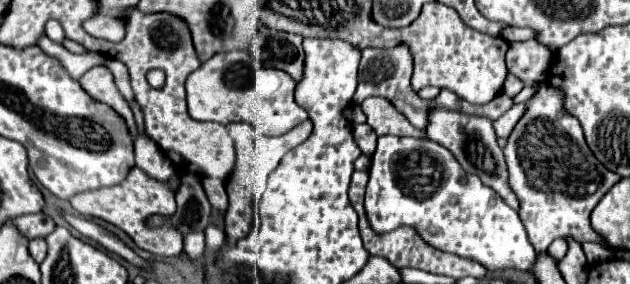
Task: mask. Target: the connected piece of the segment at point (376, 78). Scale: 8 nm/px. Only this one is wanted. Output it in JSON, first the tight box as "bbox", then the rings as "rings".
{"bbox":[354,45,514,129],"rings":[[[396,45],[392,49],[362,49],[362,59],[360,59],[360,69],[358,69],[358,89],[354,93],[354,103],[360,105],[366,97],[370,95],[380,95],[390,99],[396,109],[400,113],[404,113],[408,117],[408,121],[418,127],[418,129],[426,129],[428,125],[428,115],[434,107],[444,107],[450,111],[462,111],[468,115],[476,115],[476,117],[488,117],[488,119],[498,119],[504,111],[508,111],[508,107],[514,105],[514,101],[508,95],[498,95],[498,99],[494,99],[490,105],[484,107],[476,107],[472,103],[462,101],[458,95],[442,89],[438,96],[433,100],[424,100],[418,97],[418,93],[412,89],[410,85],[410,75],[412,75],[412,53],[408,45]]]}

